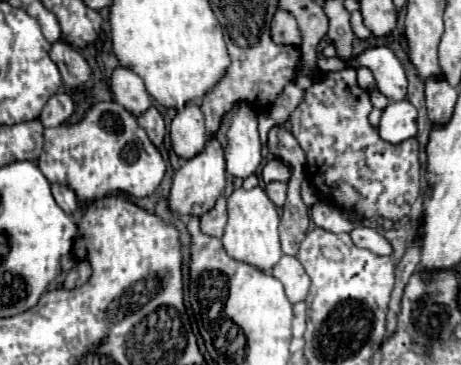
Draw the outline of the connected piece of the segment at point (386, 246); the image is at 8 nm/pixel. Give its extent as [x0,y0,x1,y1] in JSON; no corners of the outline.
[350,225,392,255]

